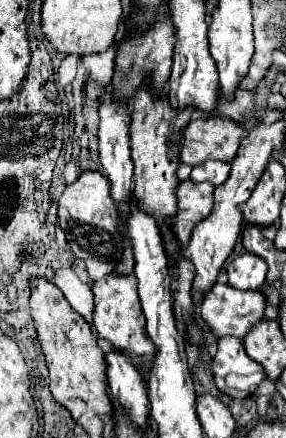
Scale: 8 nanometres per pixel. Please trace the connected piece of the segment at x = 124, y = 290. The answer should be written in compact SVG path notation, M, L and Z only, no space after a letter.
M109 273L101 281L93 281L93 329L101 339L107 339L113 347L141 357L153 357L153 345L145 333L145 315L139 305L137 295L137 279L133 275L117 275Z

